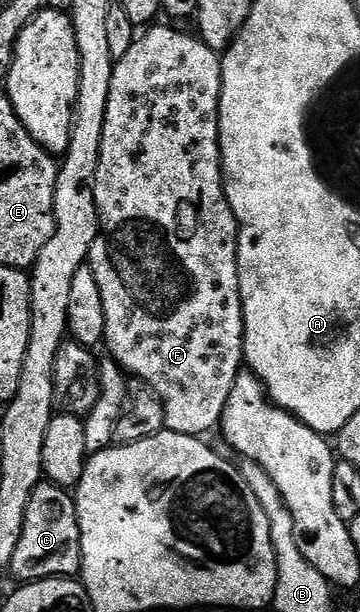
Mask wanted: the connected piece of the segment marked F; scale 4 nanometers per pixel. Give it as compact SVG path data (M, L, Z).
M151 26L147 32L138 37L133 46L129 46L129 54L115 62L113 70L113 82L109 82L109 106L105 110L105 130L101 134L101 158L97 162L97 178L95 179L95 201L99 211L99 232L93 238L93 246L89 257L89 266L97 278L97 286L101 290L101 302L105 306L105 348L108 348L110 359L114 360L128 377L142 380L146 387L157 393L163 401L165 410L166 431L185 434L186 436L206 437L210 428L218 429L223 419L223 411L229 402L229 394L233 390L233 382L238 378L244 367L243 358L243 303L239 293L239 267L237 266L237 241L239 238L239 224L235 221L233 210L227 201L227 195L223 189L223 159L219 156L219 99L221 98L221 86L223 85L223 62L220 53L209 50L205 42L198 35L187 32L178 32L175 28L155 28Z

